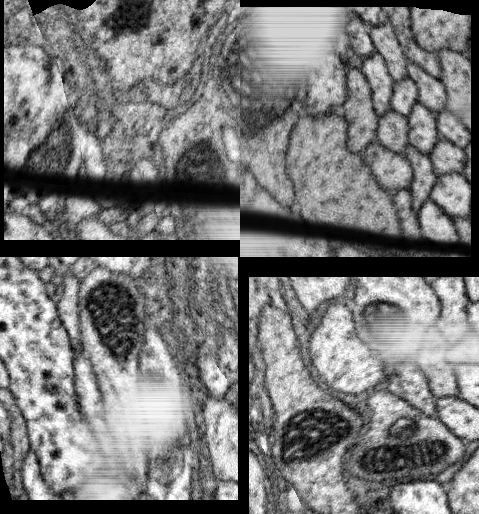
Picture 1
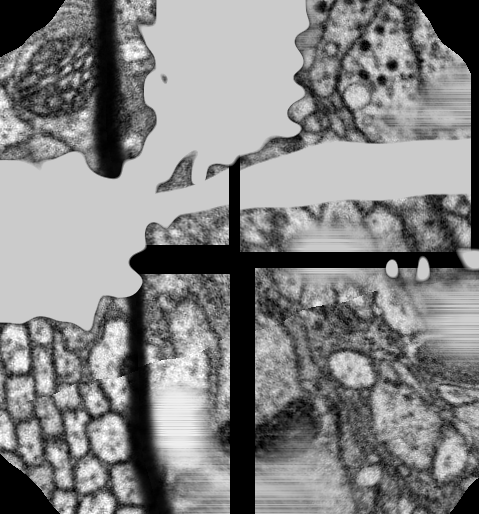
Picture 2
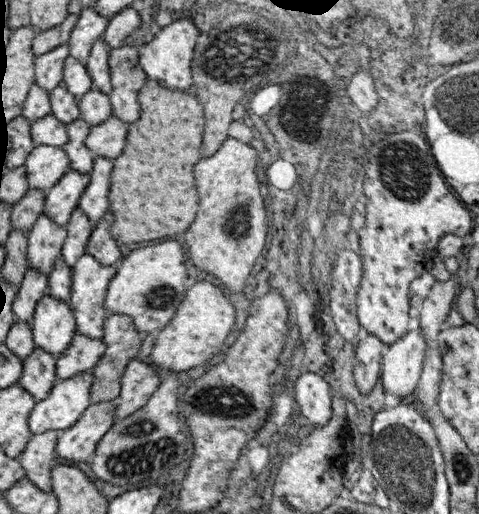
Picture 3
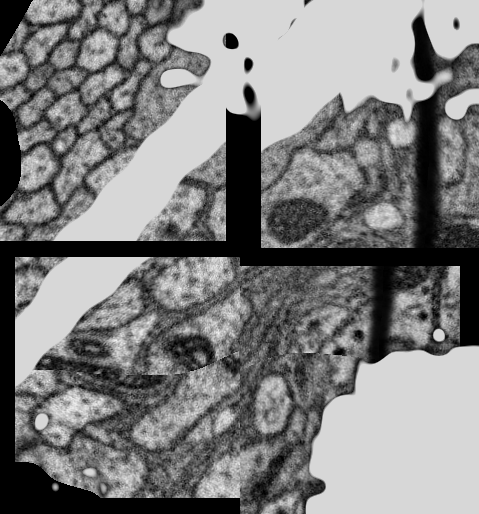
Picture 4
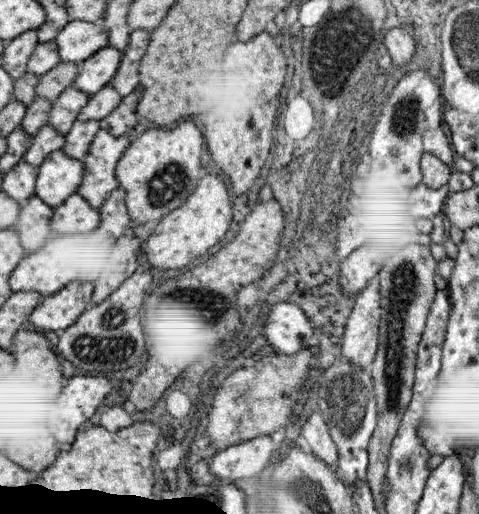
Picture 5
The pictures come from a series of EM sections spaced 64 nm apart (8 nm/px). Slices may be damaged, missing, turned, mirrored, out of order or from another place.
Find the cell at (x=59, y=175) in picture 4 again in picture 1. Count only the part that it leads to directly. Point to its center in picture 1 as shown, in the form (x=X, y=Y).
(x=452, y=324)

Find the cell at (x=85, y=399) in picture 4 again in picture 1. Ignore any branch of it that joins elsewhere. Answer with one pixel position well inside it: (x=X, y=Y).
(x=424, y=506)

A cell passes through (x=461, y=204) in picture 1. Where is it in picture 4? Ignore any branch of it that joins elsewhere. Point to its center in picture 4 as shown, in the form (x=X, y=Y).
(x=99, y=49)

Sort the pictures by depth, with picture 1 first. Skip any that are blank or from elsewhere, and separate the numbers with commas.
1, 5, 2, 3, 4

